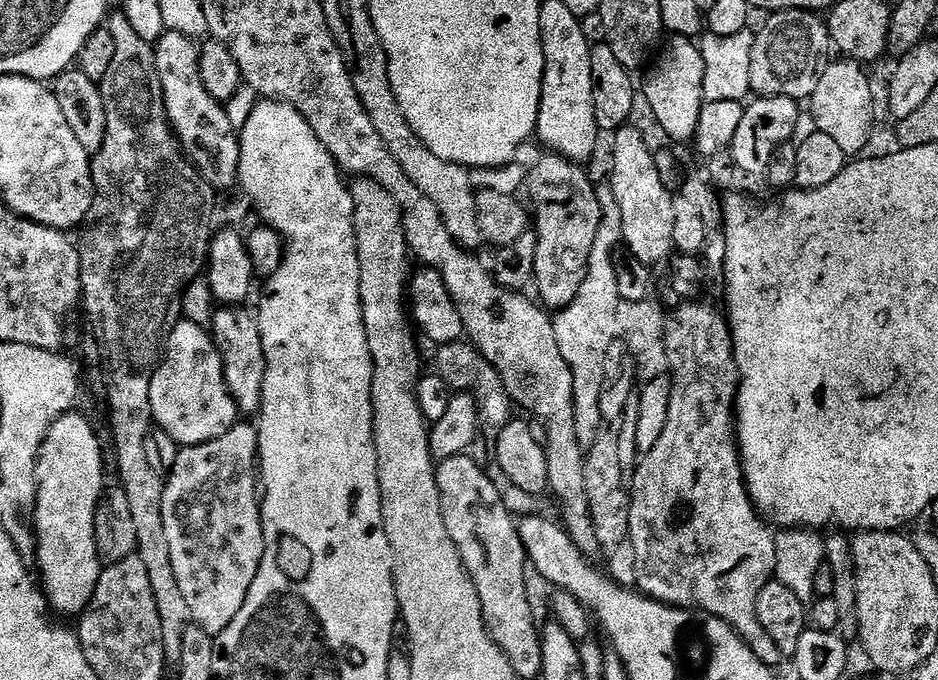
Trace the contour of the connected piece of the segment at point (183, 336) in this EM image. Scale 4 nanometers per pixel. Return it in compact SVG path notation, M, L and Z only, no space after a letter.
M181 319L172 327L166 351L150 382L150 406L153 421L185 448L222 438L238 423L236 403L226 386L224 363L205 325Z

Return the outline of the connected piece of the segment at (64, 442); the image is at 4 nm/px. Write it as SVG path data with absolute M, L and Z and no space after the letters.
M73 410L67 412L65 416L59 416L54 422L52 429L48 431L48 437L44 439L44 445L40 451L40 461L36 467L36 510L34 513L34 531L36 534L36 563L38 572L44 575L42 579L42 591L50 605L53 613L61 612L64 616L79 617L81 613L87 609L92 603L92 596L96 593L96 587L100 581L100 573L102 565L100 555L98 554L98 546L96 545L96 518L100 511L100 501L105 495L104 488L104 452L100 449L100 440L96 437L96 432L92 429L92 424L84 416L79 416L79 411Z

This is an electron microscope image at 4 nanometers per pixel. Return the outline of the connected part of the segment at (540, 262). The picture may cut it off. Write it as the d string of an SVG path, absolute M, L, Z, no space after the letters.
M548 152L529 169L526 181L536 234L534 288L540 291L539 303L548 310L565 308L578 298L590 262L590 250L594 250L598 238L600 193L581 168L575 161Z

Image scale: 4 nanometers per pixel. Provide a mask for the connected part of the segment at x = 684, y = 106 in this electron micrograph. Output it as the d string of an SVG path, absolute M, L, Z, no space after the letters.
M673 35L671 39L668 49L664 48L655 57L656 65L649 70L644 84L642 80L642 96L648 99L648 108L653 118L660 123L661 130L670 139L691 141L696 134L700 112L706 103L703 54L701 45L695 39L678 35Z

